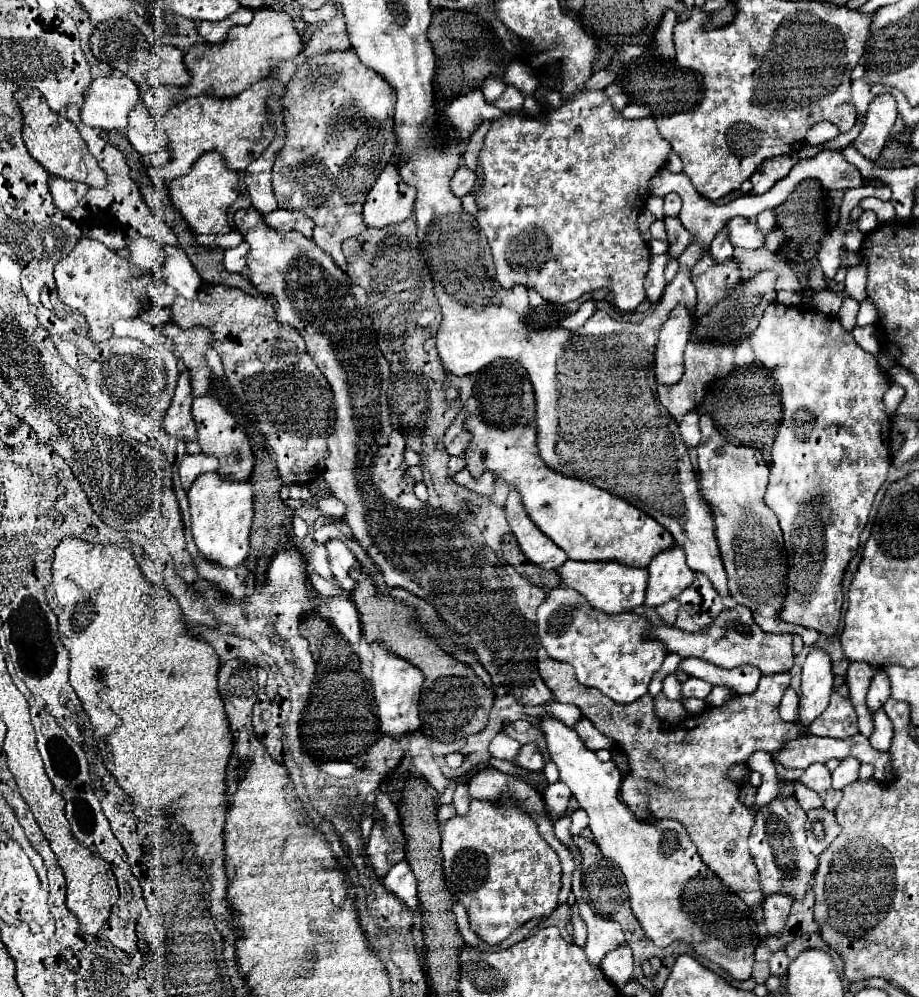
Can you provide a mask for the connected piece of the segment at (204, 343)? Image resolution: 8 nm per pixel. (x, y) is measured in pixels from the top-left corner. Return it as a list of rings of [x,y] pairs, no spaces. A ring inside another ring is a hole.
[[[167,321],[161,327],[161,333],[173,339],[177,347],[177,357],[183,359],[185,369],[191,371],[193,393],[197,393],[197,397],[205,395],[211,389],[211,379],[213,379],[213,371],[209,369],[207,359],[205,359],[205,353],[215,347],[213,333],[201,325],[179,329],[179,325],[173,321]]]

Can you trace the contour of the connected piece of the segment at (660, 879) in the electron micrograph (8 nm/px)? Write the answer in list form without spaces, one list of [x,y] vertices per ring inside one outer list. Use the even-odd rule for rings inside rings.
[[[543,717],[541,729],[545,731],[547,737],[547,751],[555,761],[555,765],[559,767],[561,781],[577,797],[579,807],[585,809],[589,815],[589,829],[595,837],[597,847],[605,857],[617,861],[617,865],[621,867],[629,887],[631,911],[637,917],[645,935],[653,939],[653,943],[659,947],[665,947],[675,939],[683,939],[691,943],[699,955],[721,965],[735,979],[749,979],[753,967],[753,951],[757,949],[757,939],[759,939],[757,921],[753,919],[749,907],[741,901],[741,897],[731,893],[721,883],[721,879],[701,861],[701,857],[697,857],[697,849],[691,843],[687,831],[673,819],[639,821],[619,795],[621,773],[613,761],[607,763],[599,761],[595,753],[583,745],[583,741],[577,737],[577,733],[571,727],[563,725],[553,717]]]

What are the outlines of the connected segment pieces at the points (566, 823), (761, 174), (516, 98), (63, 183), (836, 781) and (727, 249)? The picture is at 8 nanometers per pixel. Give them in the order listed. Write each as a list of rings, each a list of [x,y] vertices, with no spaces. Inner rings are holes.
[[[567,815],[567,817],[561,817],[561,819],[553,825],[555,837],[557,837],[561,843],[565,843],[565,845],[573,845],[573,835],[571,835],[569,827],[571,827],[571,817],[569,817],[569,815]]]
[[[779,155],[775,159],[769,159],[765,161],[757,173],[751,177],[751,183],[753,183],[753,191],[755,193],[765,193],[767,189],[771,189],[779,179],[783,179],[791,167],[799,161],[799,157],[791,157],[791,155]]]
[[[507,85],[505,93],[495,101],[495,107],[503,109],[503,111],[515,111],[515,109],[521,109],[523,99],[525,99],[525,95],[517,87]]]
[[[53,177],[49,187],[51,187],[53,201],[61,211],[73,209],[83,199],[83,195],[89,191],[89,185],[79,183],[79,181],[67,181],[61,177]]]
[[[853,757],[843,759],[839,763],[839,767],[833,771],[833,789],[843,789],[851,781],[855,781],[859,777],[859,767],[861,767],[861,763],[857,759],[853,759]]]
[[[719,231],[715,235],[709,247],[711,257],[718,263],[729,260],[733,256],[733,245],[729,245],[725,231]]]

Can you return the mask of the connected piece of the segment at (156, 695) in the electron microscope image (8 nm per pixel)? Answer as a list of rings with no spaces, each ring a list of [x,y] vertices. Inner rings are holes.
[[[65,537],[55,549],[55,559],[53,559],[51,569],[53,569],[53,579],[51,579],[51,585],[47,589],[47,601],[59,619],[61,641],[71,655],[69,681],[71,681],[77,697],[81,699],[81,703],[91,719],[91,725],[93,725],[93,731],[97,737],[97,747],[103,755],[107,769],[113,773],[117,783],[133,797],[133,805],[135,805],[133,813],[141,821],[153,821],[161,813],[167,813],[171,817],[175,817],[175,821],[189,831],[191,841],[195,843],[195,853],[203,861],[203,865],[207,867],[207,873],[211,877],[213,867],[225,867],[225,813],[227,813],[225,773],[227,773],[227,765],[229,765],[231,751],[233,751],[233,735],[231,735],[229,719],[225,713],[225,703],[221,701],[221,693],[217,689],[217,673],[221,667],[221,659],[219,659],[217,651],[205,639],[189,635],[189,621],[185,619],[185,615],[179,607],[179,601],[165,587],[151,585],[145,579],[145,575],[141,573],[139,563],[133,557],[133,553],[125,547],[93,545],[93,543],[87,543],[79,537]]]

